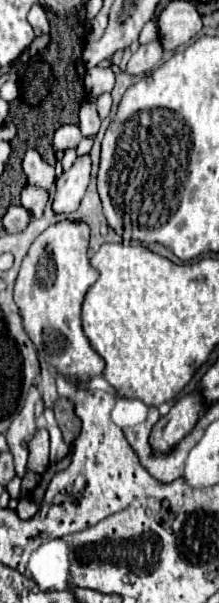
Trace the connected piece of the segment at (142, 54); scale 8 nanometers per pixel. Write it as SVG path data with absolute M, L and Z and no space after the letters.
M153 41L153 43L147 43L147 45L141 45L129 59L127 63L127 73L129 75L143 75L147 71L151 71L153 67L159 65L163 57L163 47L159 41Z

